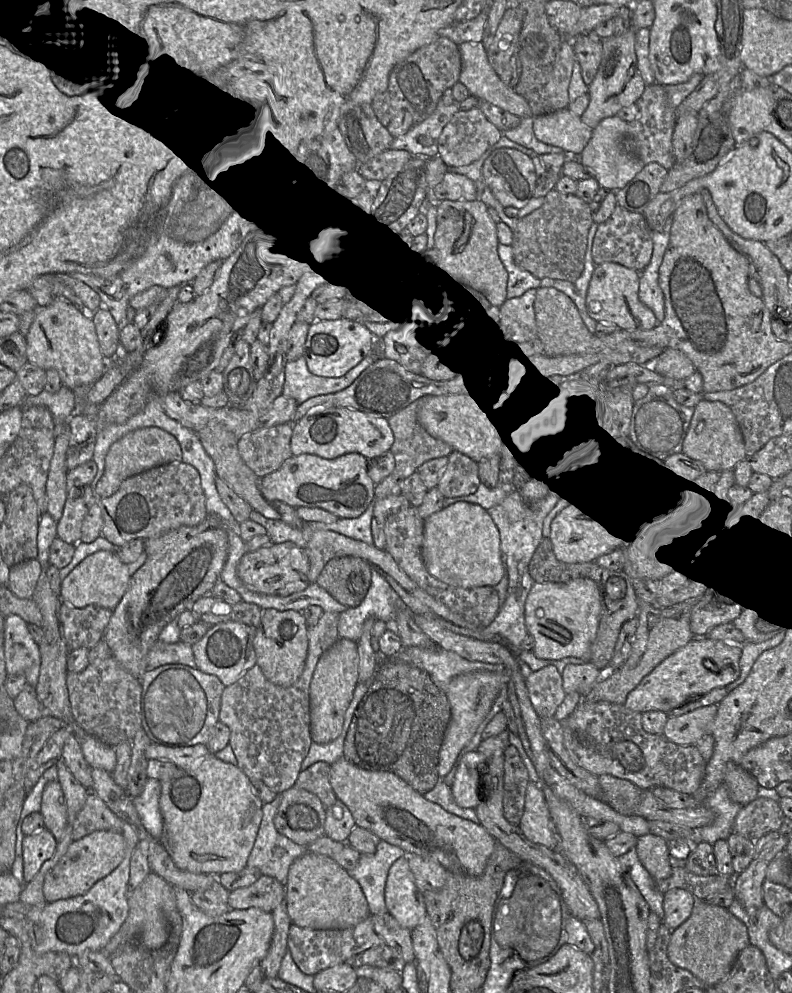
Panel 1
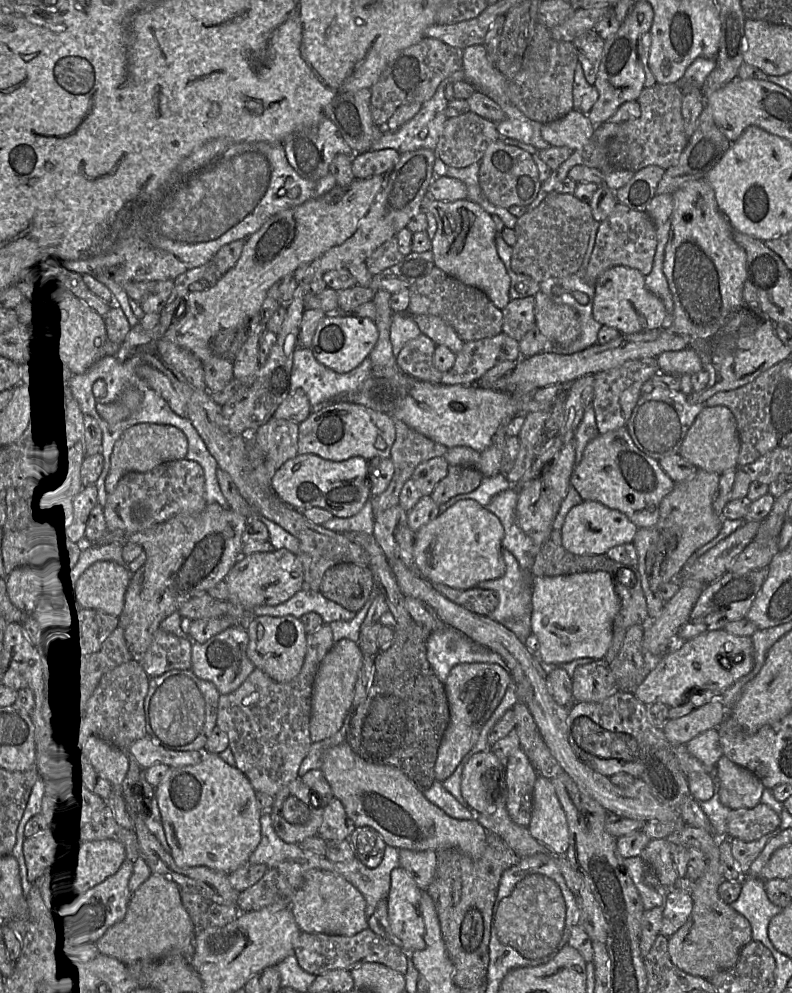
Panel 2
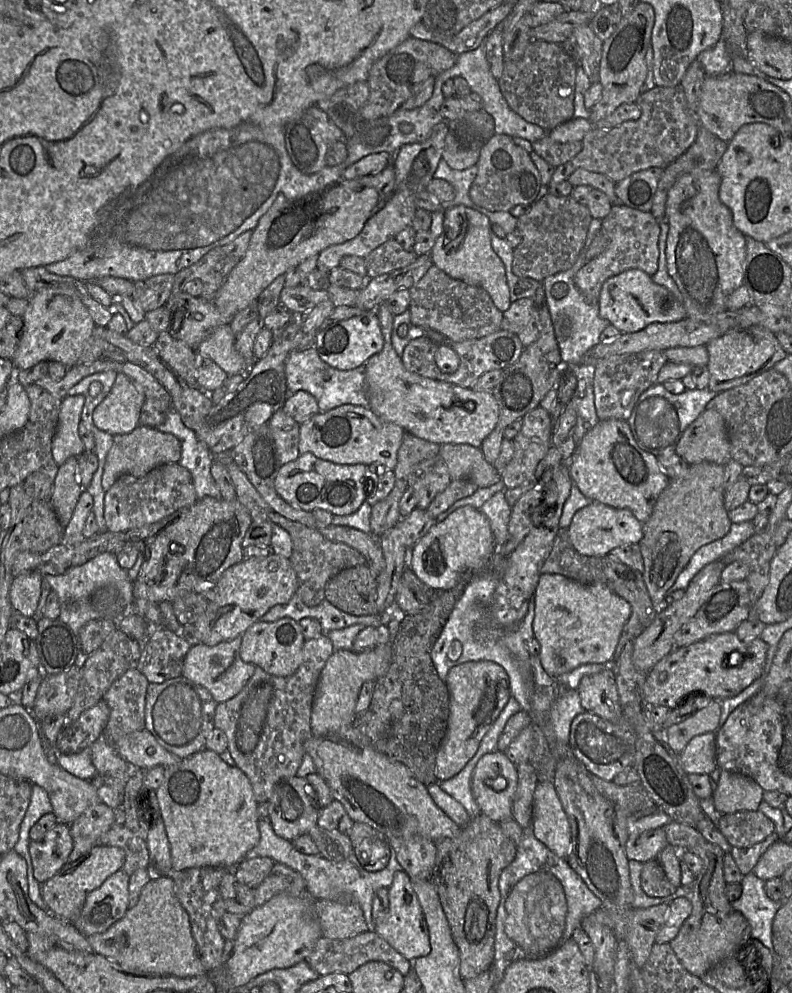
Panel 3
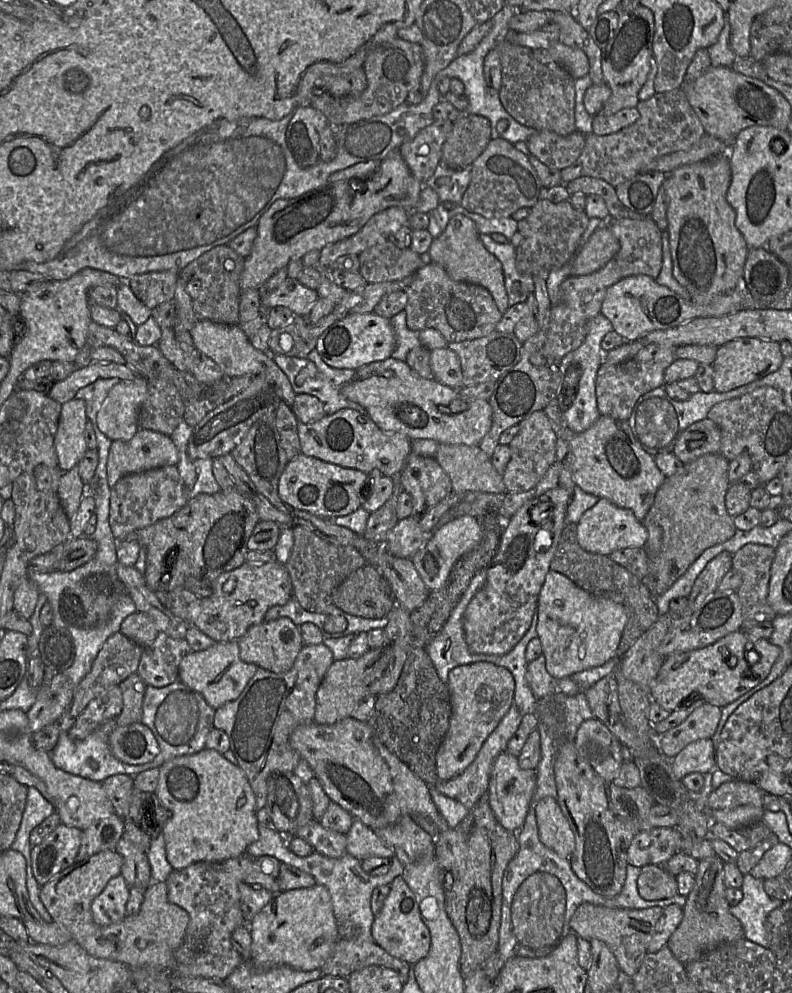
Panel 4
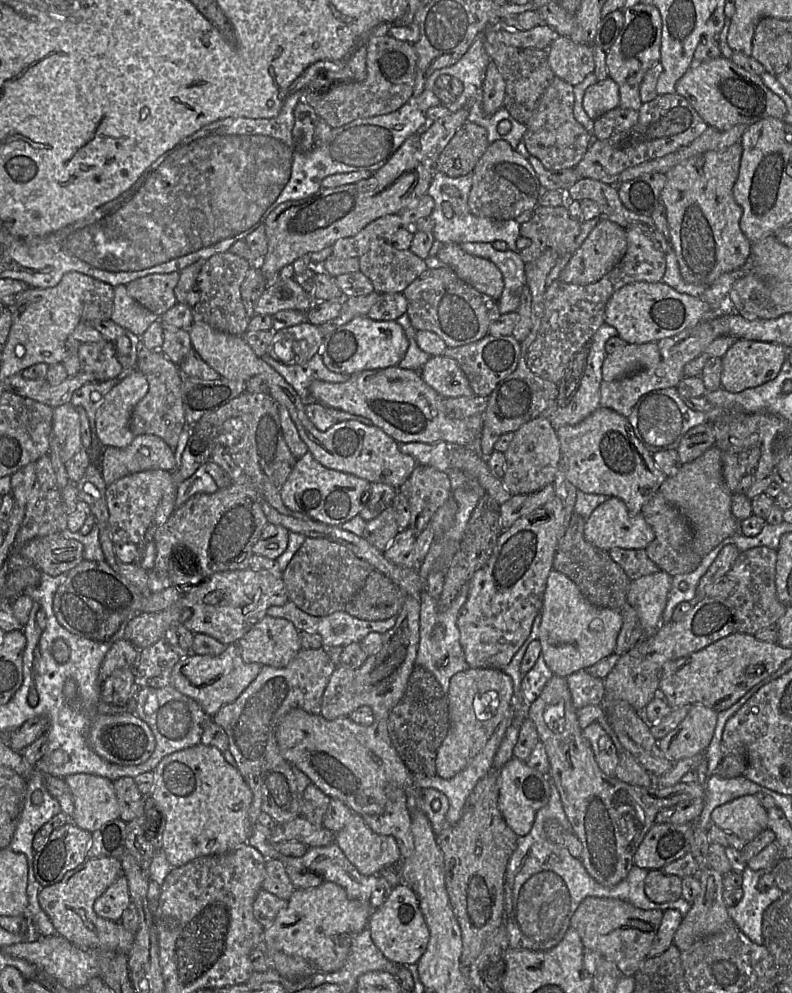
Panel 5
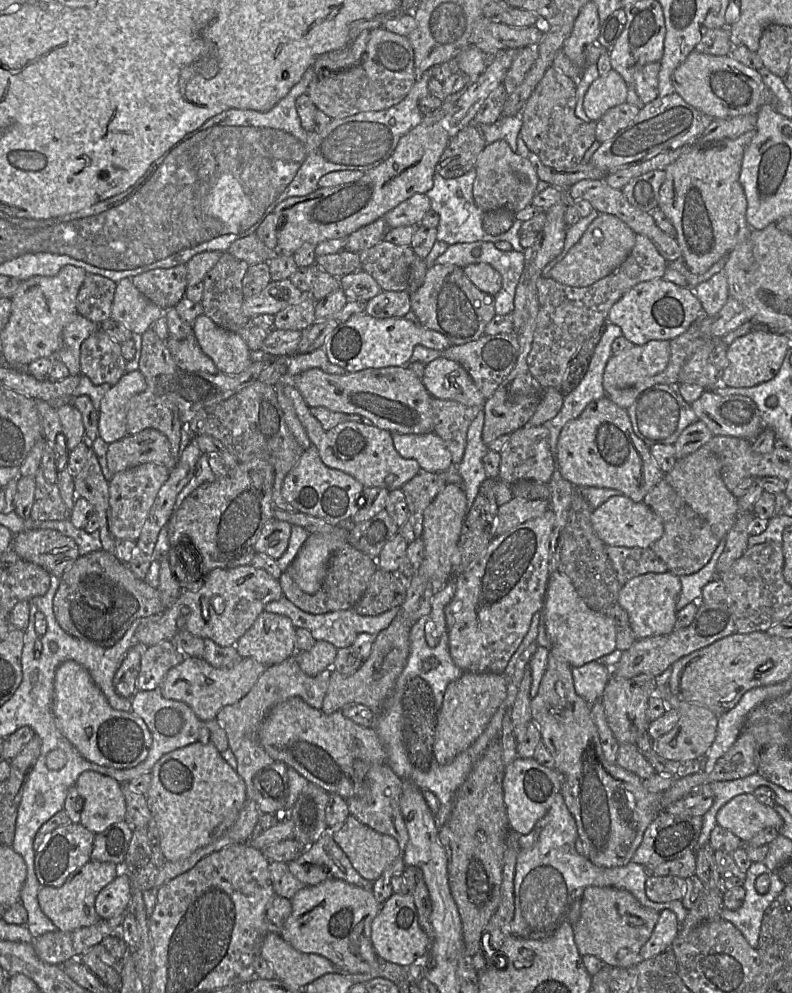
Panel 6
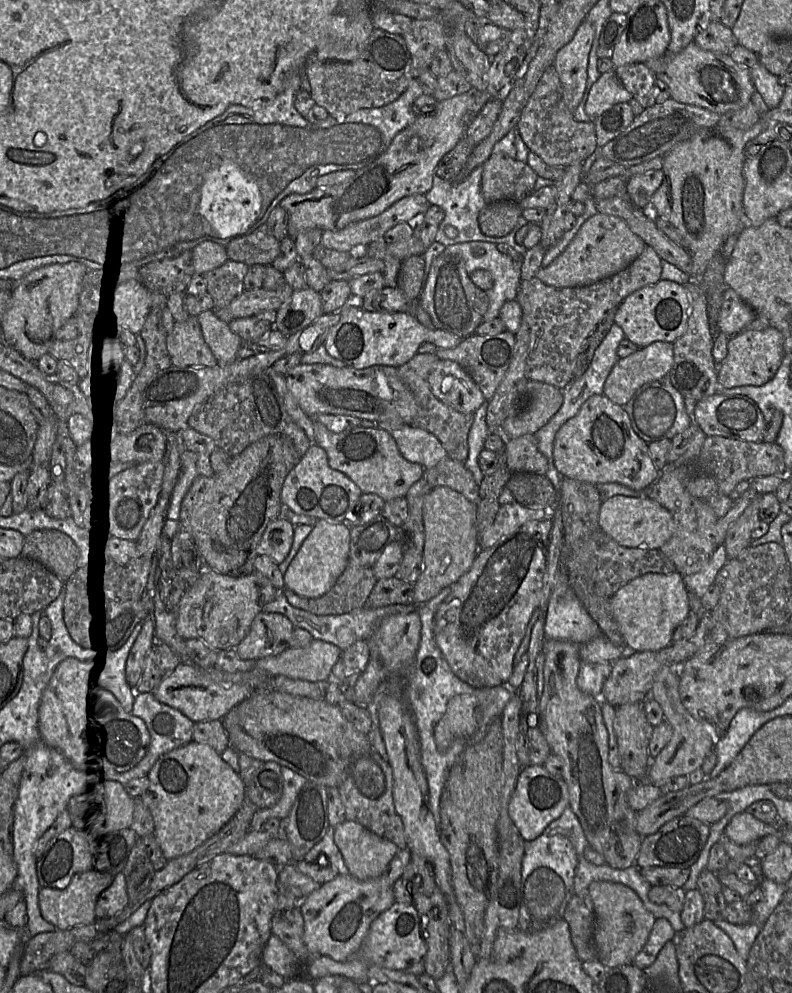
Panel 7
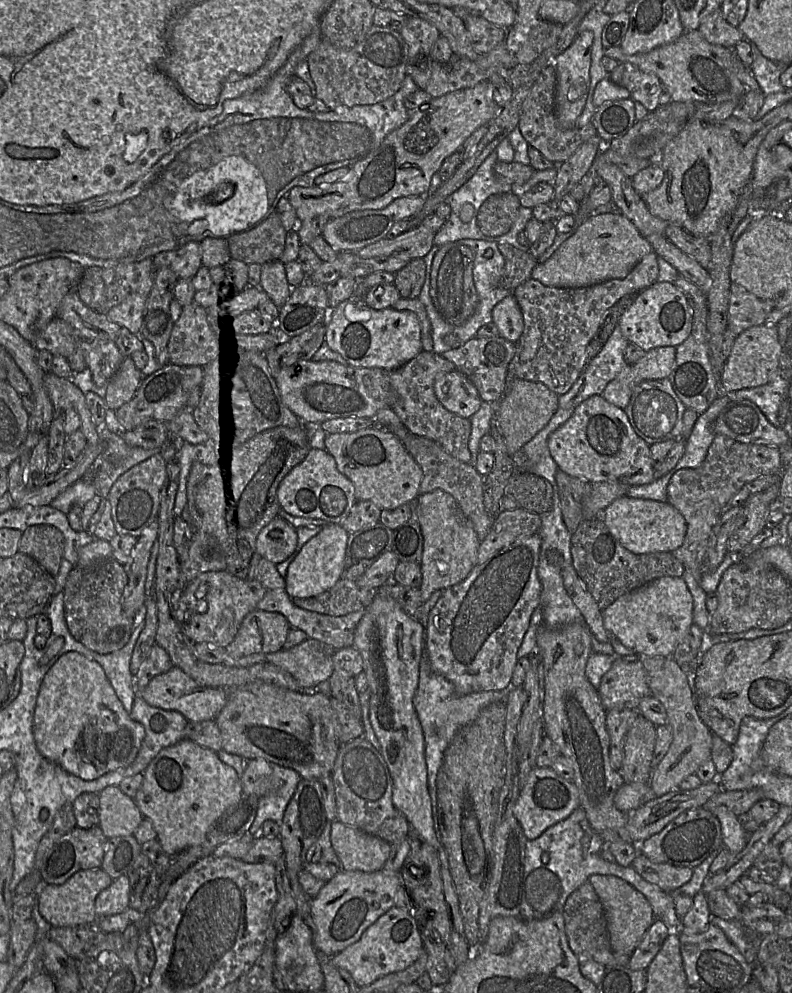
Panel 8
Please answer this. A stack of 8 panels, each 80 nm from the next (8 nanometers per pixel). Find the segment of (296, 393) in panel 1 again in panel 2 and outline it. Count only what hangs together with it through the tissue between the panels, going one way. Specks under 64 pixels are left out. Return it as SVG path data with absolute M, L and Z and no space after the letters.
M298 347L293 354L293 366L290 379L290 393L302 389L312 408L322 408L337 396L356 391L372 374L372 363L367 357L359 366L348 373L337 373L322 365L315 358L311 348Z

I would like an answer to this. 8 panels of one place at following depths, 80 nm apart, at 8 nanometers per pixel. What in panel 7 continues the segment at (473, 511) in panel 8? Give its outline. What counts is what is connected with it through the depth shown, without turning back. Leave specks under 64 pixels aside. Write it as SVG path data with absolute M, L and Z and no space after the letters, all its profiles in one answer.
M446 457L433 468L425 470L423 477L433 489L446 486L461 493L474 505L478 504L480 485L464 463Z

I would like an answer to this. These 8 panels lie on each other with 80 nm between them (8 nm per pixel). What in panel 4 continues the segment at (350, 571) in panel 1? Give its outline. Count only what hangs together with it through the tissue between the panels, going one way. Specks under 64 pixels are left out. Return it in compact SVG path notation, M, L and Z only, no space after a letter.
M367 564L351 573L332 593L333 604L342 611L362 618L379 619L397 606L384 576Z

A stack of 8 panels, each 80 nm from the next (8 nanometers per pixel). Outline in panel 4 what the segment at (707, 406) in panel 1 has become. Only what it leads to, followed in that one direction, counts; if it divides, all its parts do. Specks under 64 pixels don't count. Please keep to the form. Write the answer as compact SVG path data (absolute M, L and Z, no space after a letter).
M710 418L690 425L678 439L674 455L687 464L705 454L721 453L721 431Z

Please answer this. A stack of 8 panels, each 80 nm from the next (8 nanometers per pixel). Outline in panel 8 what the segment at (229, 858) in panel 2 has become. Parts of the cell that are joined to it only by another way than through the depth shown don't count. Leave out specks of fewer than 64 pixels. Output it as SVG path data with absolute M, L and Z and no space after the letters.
M189 738L162 749L143 772L144 781L134 800L144 818L151 820L157 839L171 857L192 846L201 845L213 823L243 795L241 776L221 761L218 752L202 747Z

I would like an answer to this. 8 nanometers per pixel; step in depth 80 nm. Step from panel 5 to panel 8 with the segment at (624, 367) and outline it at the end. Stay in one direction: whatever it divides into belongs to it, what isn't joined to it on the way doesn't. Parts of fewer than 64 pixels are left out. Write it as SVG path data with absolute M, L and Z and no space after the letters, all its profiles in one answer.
M672 346L653 348L637 362L628 364L605 387L602 397L610 404L624 409L632 396L633 388L646 380L668 378L674 363L676 349Z

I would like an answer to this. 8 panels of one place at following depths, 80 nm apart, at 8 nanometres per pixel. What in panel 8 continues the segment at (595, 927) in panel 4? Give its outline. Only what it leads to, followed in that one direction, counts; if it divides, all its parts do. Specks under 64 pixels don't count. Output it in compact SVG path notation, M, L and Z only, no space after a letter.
M594 874L588 879L603 906L610 945L615 957L631 956L655 917L644 895L629 883L611 875Z

